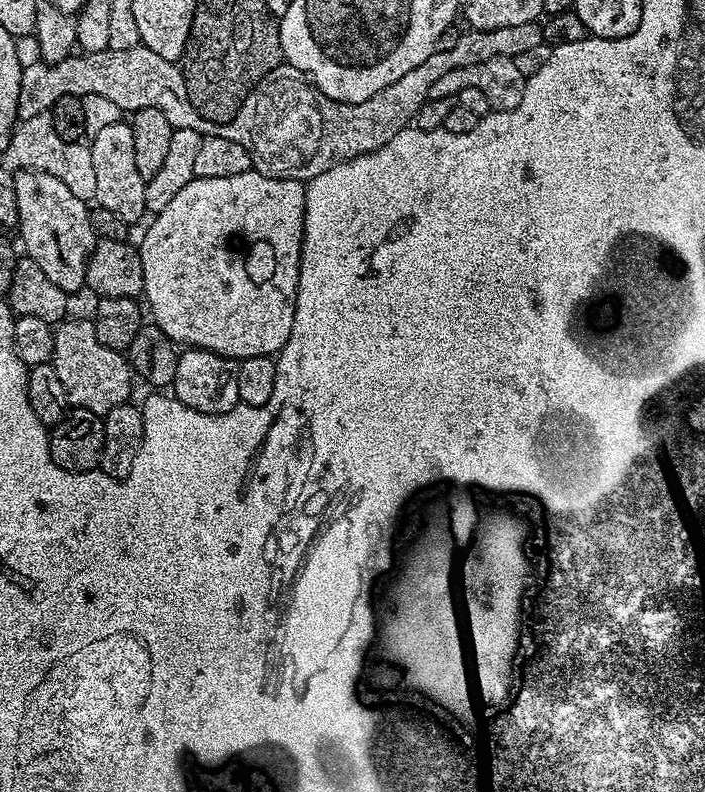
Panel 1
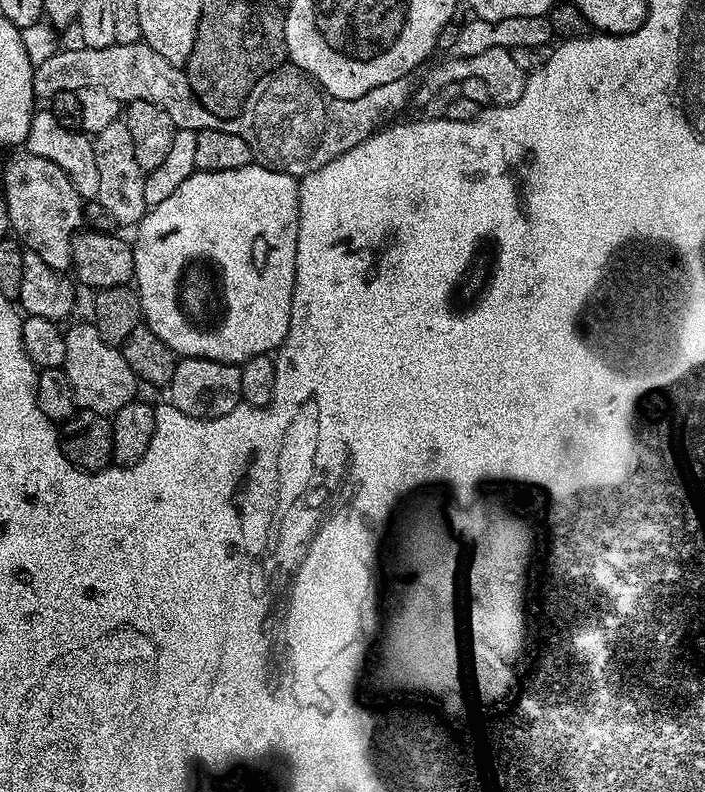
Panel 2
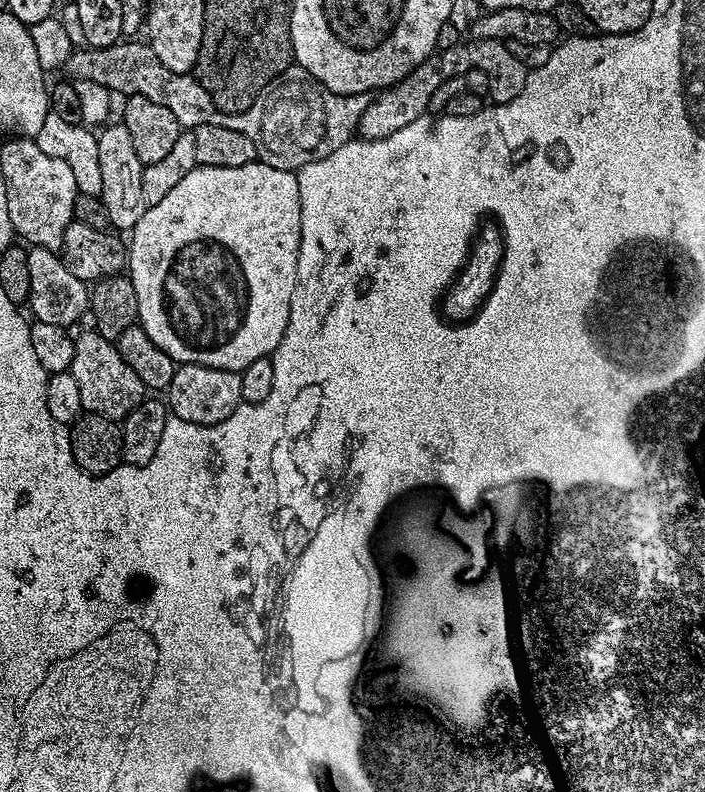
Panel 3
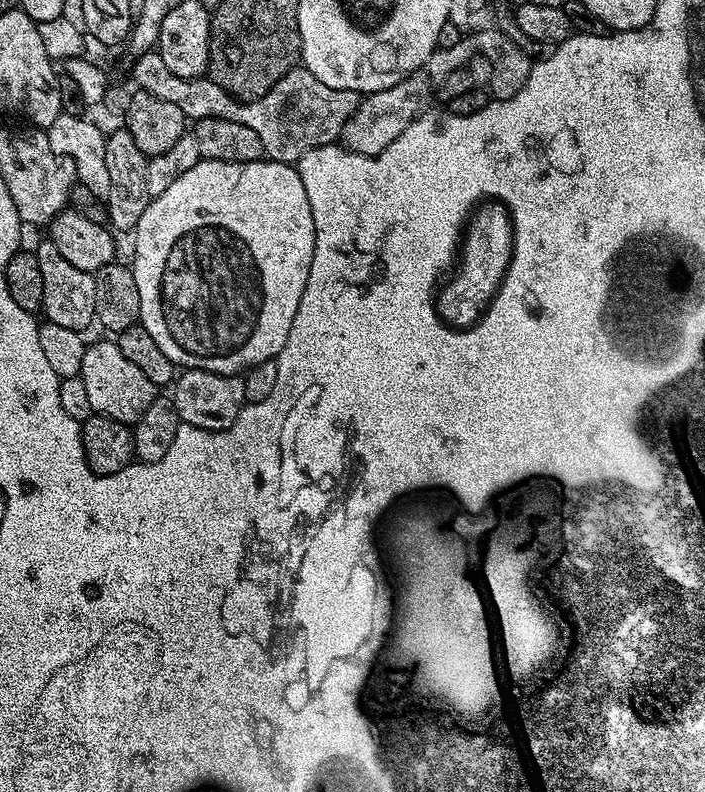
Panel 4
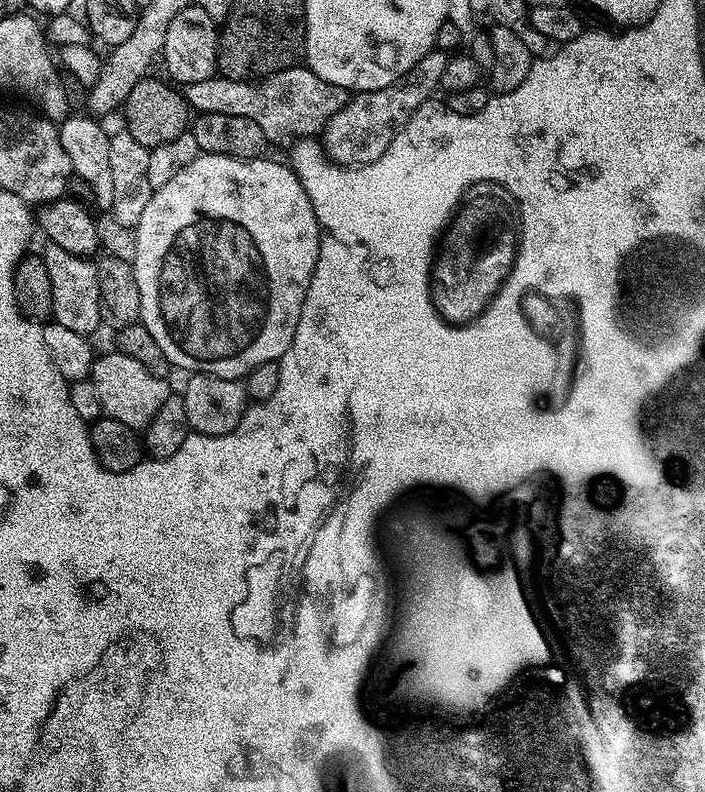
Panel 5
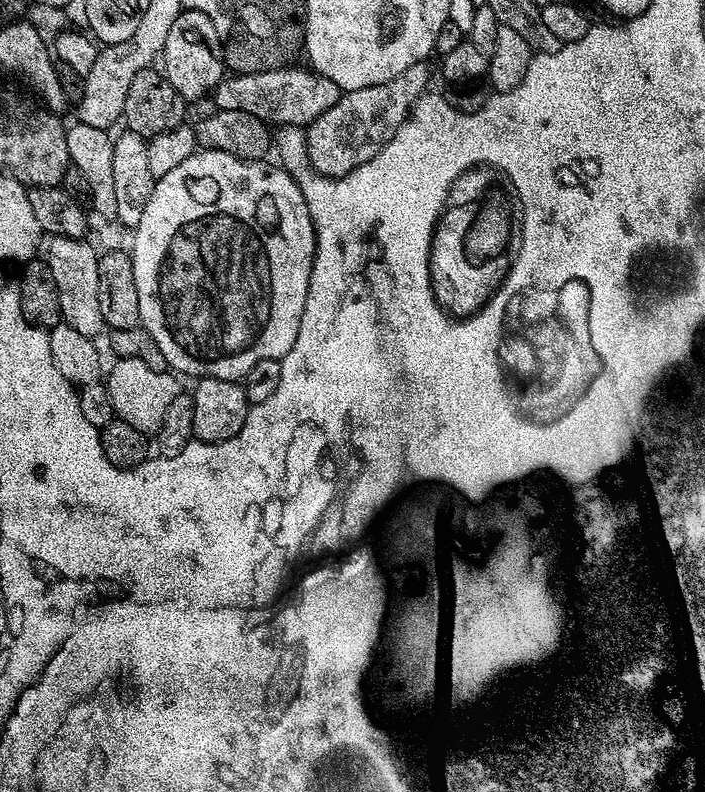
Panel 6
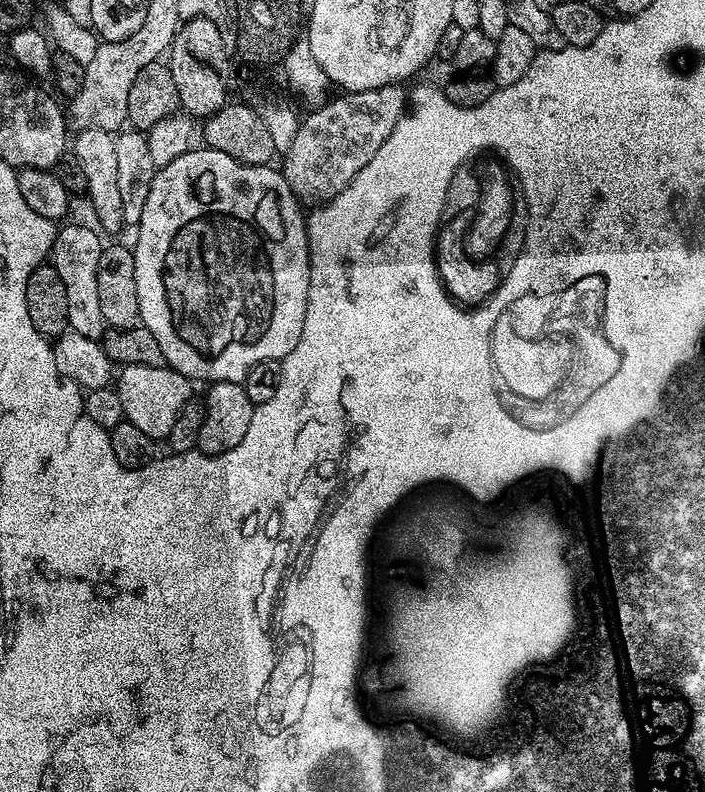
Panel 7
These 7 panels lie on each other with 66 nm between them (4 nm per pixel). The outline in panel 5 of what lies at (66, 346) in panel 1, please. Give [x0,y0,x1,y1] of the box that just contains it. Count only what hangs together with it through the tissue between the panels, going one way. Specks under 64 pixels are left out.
[91,350,170,430]

